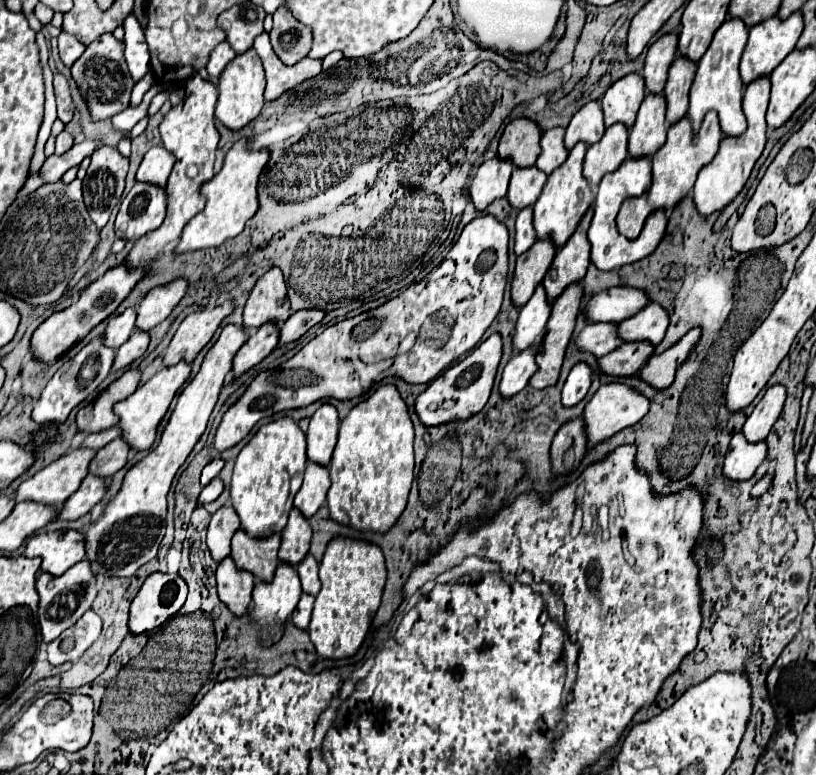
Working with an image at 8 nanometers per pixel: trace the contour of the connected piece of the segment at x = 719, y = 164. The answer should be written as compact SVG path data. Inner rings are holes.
M762 77L760 81L752 81L752 85L746 85L742 107L748 119L748 129L740 137L722 137L716 157L708 165L704 165L704 169L700 169L698 181L694 185L694 203L702 215L710 215L714 211L724 209L742 191L754 163L762 155L766 145L766 127L768 127L764 121L768 107L768 89L770 89L768 77Z

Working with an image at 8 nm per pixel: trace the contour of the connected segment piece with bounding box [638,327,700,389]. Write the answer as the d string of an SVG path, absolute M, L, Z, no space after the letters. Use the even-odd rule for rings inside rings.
M698 327L690 329L676 345L666 349L662 355L652 355L648 365L640 369L638 375L658 389L672 385L676 369L690 357L698 339L700 339L700 329Z

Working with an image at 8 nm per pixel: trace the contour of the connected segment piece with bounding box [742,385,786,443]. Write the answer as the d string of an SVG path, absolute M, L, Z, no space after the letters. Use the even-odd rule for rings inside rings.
M784 385L768 387L762 401L754 407L754 411L750 413L750 417L746 419L746 423L742 427L742 433L746 435L748 441L752 441L752 443L762 441L770 433L772 425L778 421L778 417L782 413L784 401L786 401Z

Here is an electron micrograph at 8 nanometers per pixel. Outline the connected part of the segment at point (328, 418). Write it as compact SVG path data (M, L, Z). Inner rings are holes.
M322 403L316 413L310 417L310 427L306 431L308 441L308 459L320 465L328 465L336 437L338 437L338 411L330 403Z

